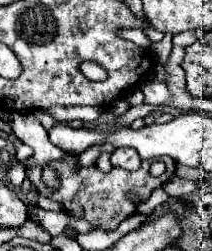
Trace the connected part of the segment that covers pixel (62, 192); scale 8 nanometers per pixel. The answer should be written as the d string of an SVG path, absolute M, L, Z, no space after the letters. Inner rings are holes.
M69 155L63 161L49 163L49 167L57 171L61 187L57 191L49 191L47 197L61 203L71 215L83 217L95 227L115 229L123 219L135 213L135 201L131 201L129 195L137 195L141 201L145 201L157 187L161 187L175 173L175 161L171 161L171 157L161 157L161 161L165 161L167 171L161 177L151 177L149 175L151 161L143 161L137 171L123 171L119 167L113 167L109 173L103 173L97 167L77 169L77 157Z

